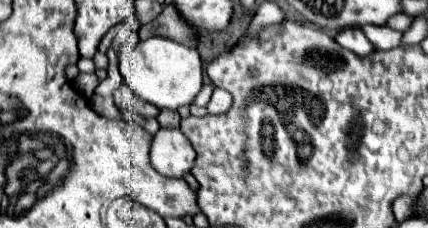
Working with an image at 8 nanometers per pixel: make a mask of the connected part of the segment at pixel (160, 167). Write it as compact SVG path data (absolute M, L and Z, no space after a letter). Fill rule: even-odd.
M161 128L151 142L151 166L169 178L183 178L191 172L197 152L191 142L179 132Z

